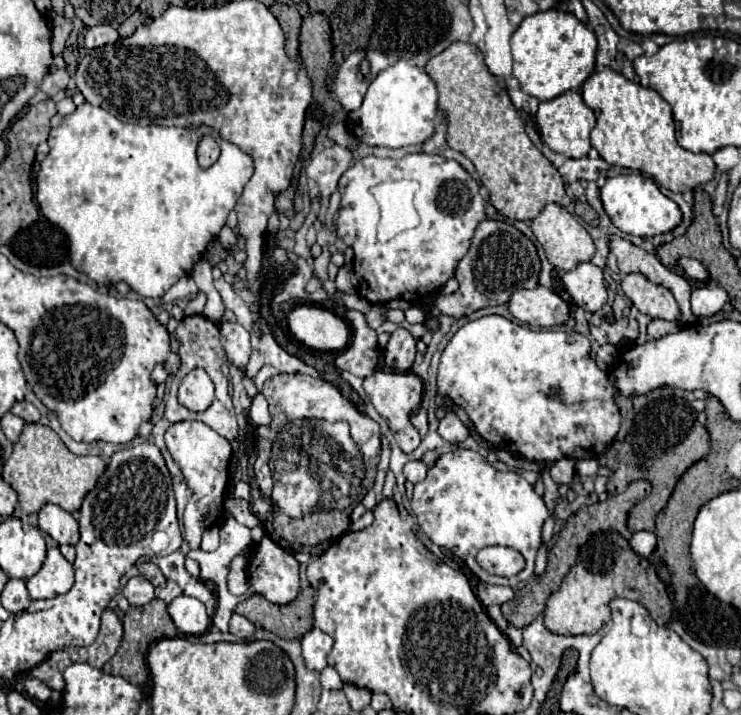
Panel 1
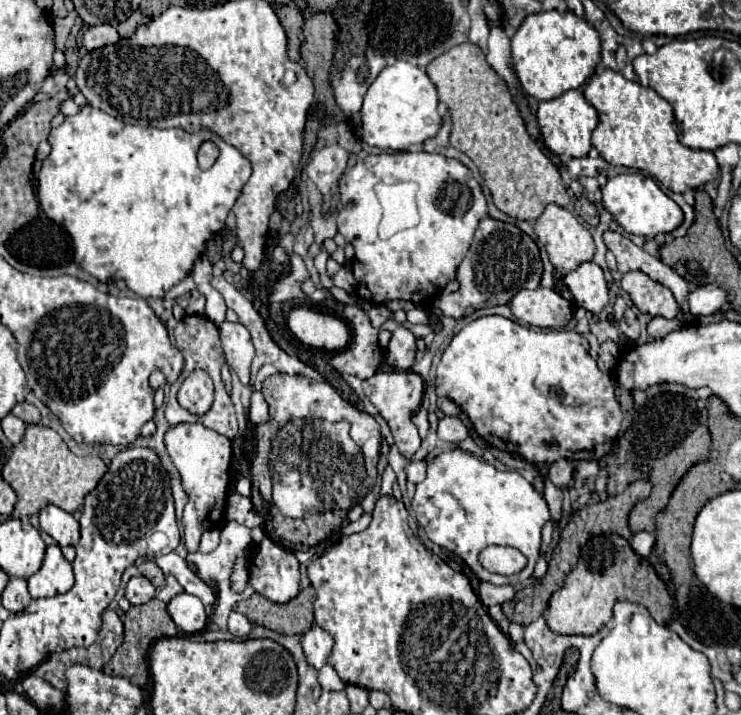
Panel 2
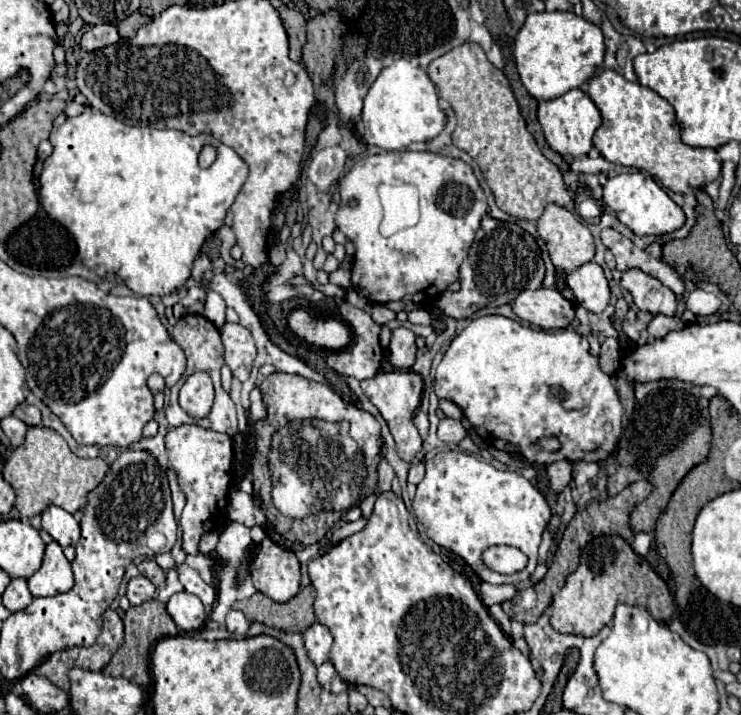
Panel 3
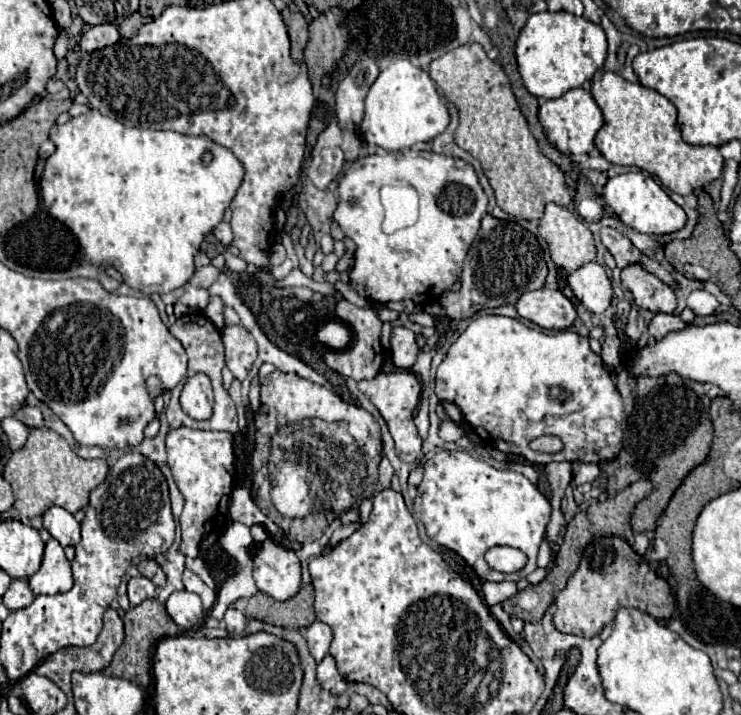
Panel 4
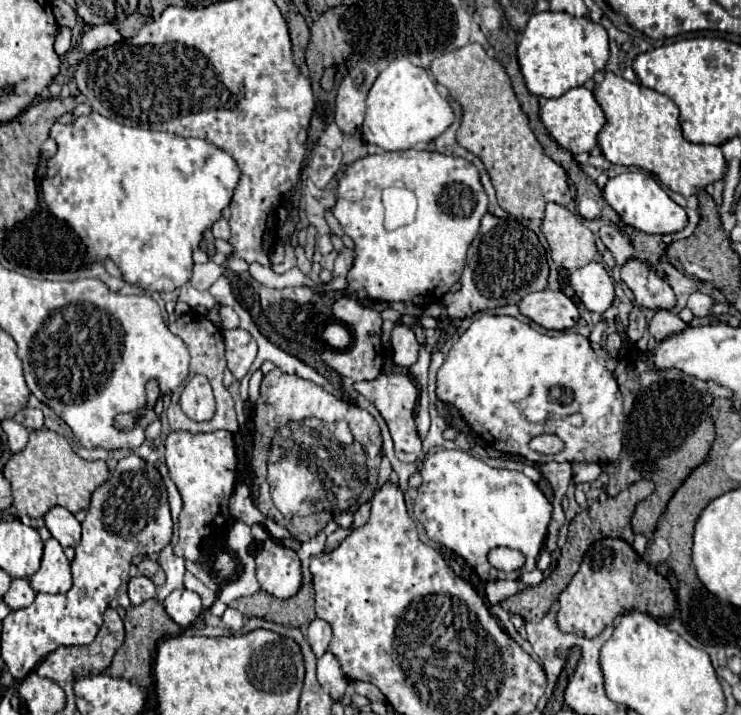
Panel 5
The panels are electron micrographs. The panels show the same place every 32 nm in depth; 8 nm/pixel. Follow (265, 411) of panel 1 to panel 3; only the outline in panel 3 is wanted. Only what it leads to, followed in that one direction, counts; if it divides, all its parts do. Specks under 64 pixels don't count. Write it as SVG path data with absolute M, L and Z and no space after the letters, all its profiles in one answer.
M254 386L252 392L250 392L250 414L252 414L254 422L266 418L266 406L262 402L262 394L260 394L258 386Z

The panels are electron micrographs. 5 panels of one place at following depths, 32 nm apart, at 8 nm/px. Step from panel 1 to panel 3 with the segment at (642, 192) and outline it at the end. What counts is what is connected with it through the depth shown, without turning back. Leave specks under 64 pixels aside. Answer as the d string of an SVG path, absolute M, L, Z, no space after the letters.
M628 172L614 176L604 186L604 204L616 212L616 218L626 224L634 234L660 236L674 232L684 226L686 216L682 208L656 184L656 180L646 172Z

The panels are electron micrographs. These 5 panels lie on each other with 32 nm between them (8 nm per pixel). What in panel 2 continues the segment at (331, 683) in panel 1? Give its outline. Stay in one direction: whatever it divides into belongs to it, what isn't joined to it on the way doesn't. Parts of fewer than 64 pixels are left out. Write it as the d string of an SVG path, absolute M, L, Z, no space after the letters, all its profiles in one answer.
M324 664L324 668L318 670L318 680L320 680L320 684L324 684L326 688L332 688L332 690L346 688L346 684L340 680L340 676L336 674L336 670L330 664Z

